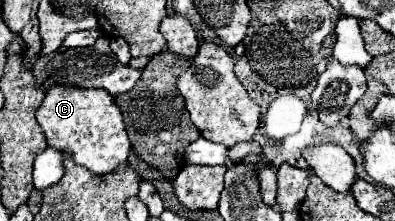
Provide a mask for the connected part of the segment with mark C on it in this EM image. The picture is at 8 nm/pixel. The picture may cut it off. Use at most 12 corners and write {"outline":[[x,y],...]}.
{"outline":[[54,85],[36,111],[46,143],[94,175],[130,155],[104,89]]}

